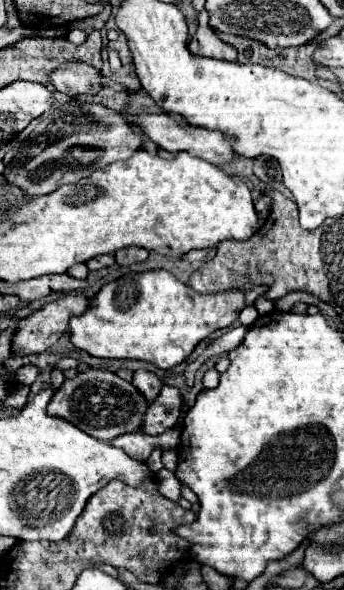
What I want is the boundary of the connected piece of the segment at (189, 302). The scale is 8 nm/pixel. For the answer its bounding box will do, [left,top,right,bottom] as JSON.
[71,269,267,369]

